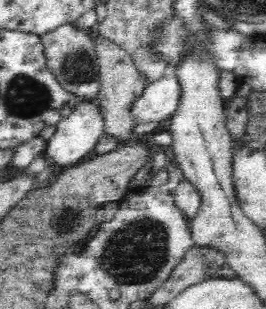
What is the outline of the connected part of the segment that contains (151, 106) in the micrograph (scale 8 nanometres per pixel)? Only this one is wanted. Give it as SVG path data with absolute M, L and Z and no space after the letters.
M169 72L163 77L150 81L142 96L134 102L134 117L145 124L159 122L162 125L172 118L182 96L182 85L176 74Z

